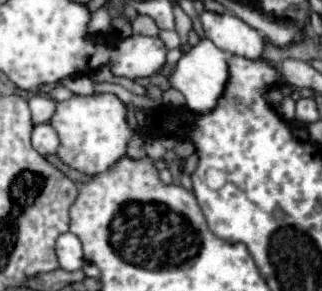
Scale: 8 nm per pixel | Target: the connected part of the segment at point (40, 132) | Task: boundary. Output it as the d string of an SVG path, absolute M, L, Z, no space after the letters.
M39 124L39 126L35 126L35 128L33 128L33 138L31 138L31 142L33 142L33 148L35 148L39 154L43 154L43 156L55 154L55 150L57 150L57 146L59 146L59 138L57 138L55 130L53 130L49 124Z

